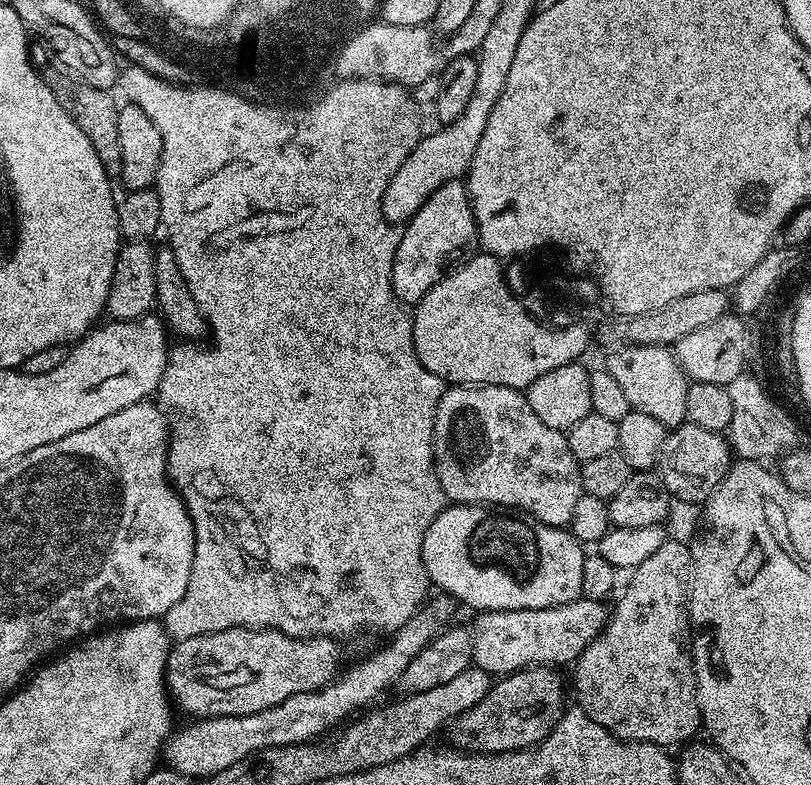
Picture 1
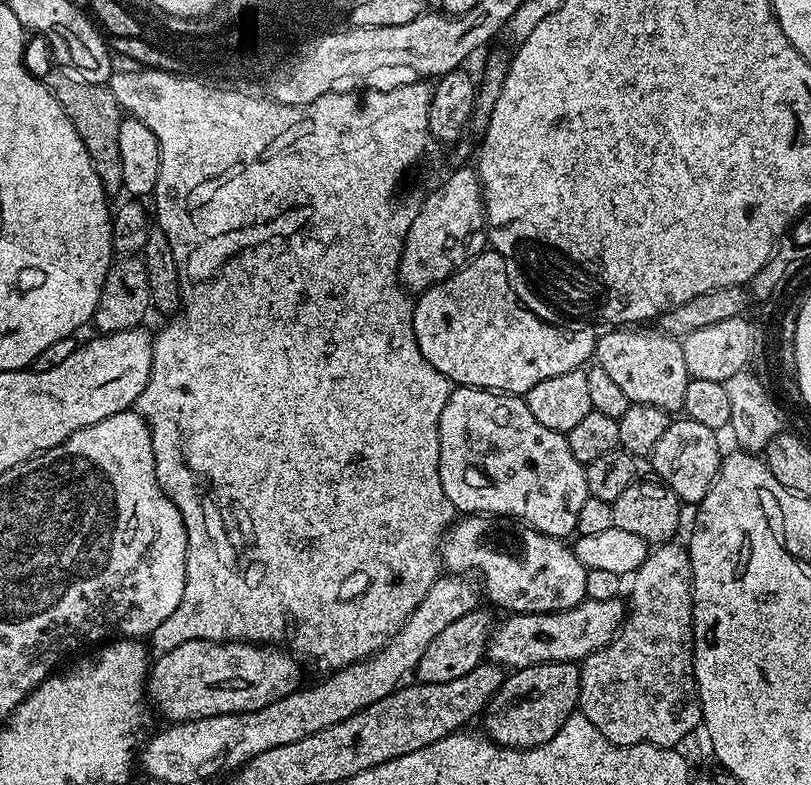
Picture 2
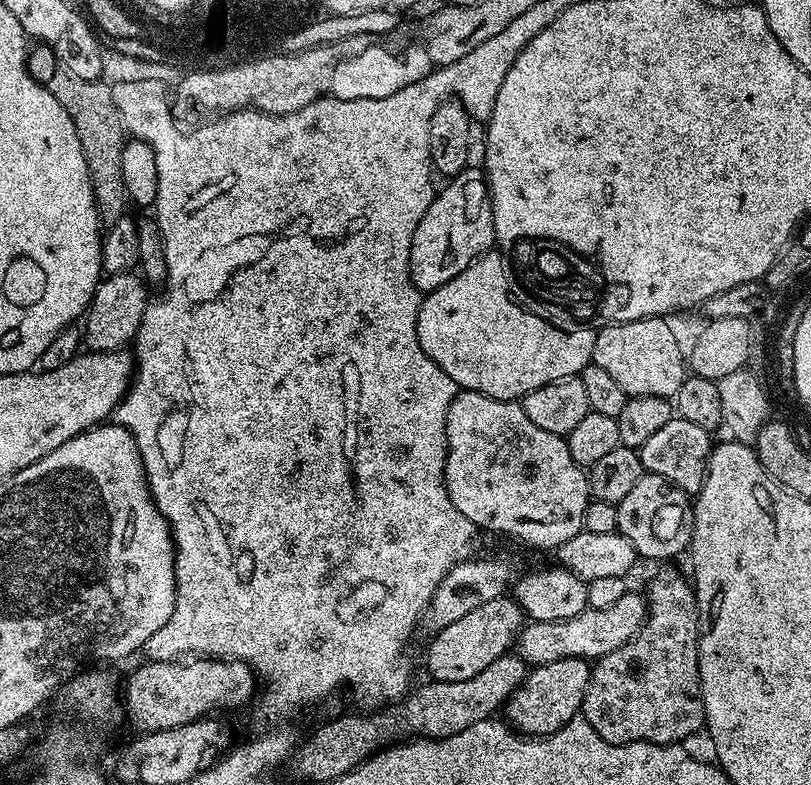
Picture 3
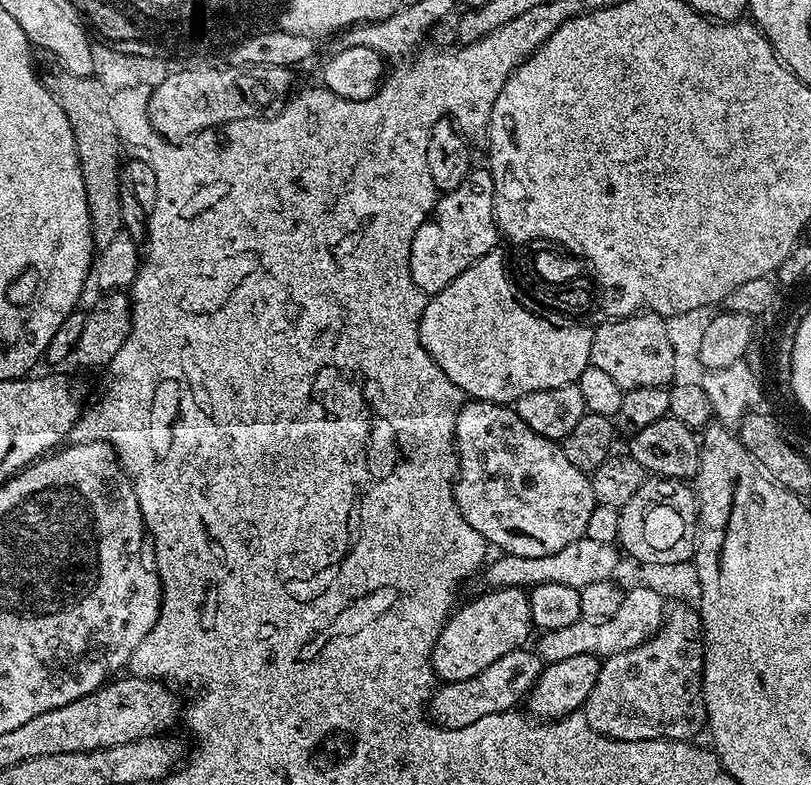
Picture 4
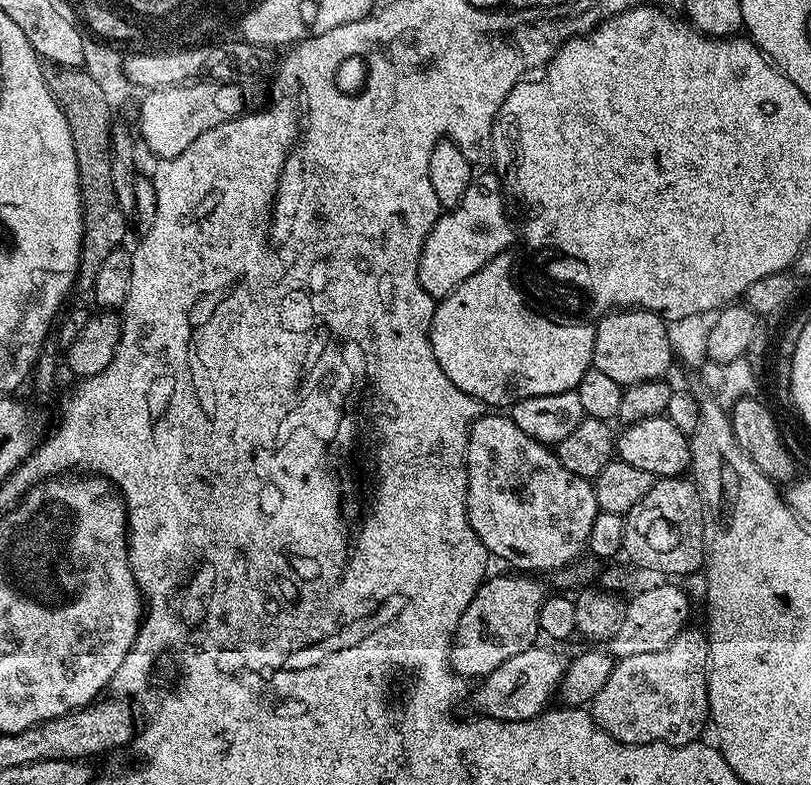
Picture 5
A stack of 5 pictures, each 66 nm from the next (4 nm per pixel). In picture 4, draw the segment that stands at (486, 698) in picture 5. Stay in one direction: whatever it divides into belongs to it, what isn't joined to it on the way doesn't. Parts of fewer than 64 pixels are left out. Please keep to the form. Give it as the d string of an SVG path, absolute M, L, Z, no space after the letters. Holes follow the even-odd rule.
M517 650L498 658L498 662L490 662L482 674L474 674L469 680L441 683L432 704L440 720L450 725L467 724L470 720L515 709L516 700L523 701L527 697L542 671L541 657L535 651L524 651Z

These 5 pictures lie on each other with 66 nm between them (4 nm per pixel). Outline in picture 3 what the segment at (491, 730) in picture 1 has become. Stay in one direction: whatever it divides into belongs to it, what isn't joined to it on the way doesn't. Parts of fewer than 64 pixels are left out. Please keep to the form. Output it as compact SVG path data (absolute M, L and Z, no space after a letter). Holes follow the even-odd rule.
M575 656L574 658L562 657L561 660L550 660L541 662L525 675L519 687L513 689L511 696L506 701L506 713L508 712L507 723L516 724L517 728L530 738L543 738L552 736L566 722L570 722L584 707L584 695L588 685L588 673L590 664L587 659Z

